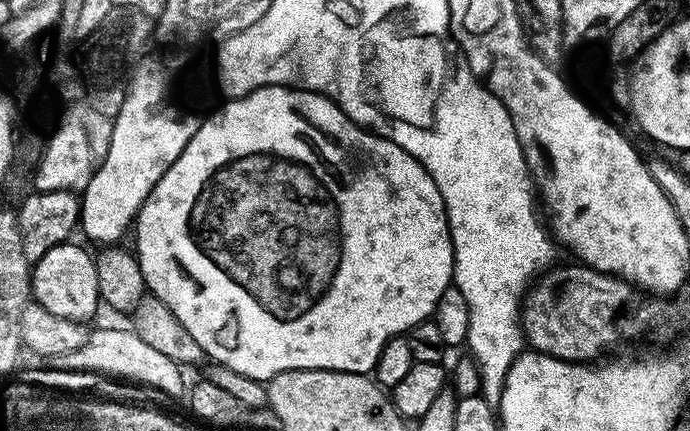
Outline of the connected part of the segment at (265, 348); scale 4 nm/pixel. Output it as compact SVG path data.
M268 84L265 88L254 90L245 96L237 96L227 102L229 104L222 105L220 109L217 107L201 123L200 128L182 150L180 157L168 167L166 174L162 174L162 178L154 185L152 193L146 197L144 205L140 207L140 214L134 222L134 233L136 232L134 252L139 257L147 291L166 302L170 306L170 310L174 310L178 322L182 322L182 326L190 334L190 338L194 338L194 342L198 342L198 346L202 346L205 357L209 361L230 366L230 370L238 370L238 374L246 374L246 378L267 382L286 370L298 370L299 368L328 368L332 372L371 373L376 367L378 354L382 354L382 346L386 346L386 342L390 338L403 336L411 332L415 324L421 324L423 320L429 319L435 313L436 304L442 298L442 294L453 283L454 254L452 252L452 235L448 229L448 211L444 208L444 199L434 178L409 152L402 150L402 146L386 139L385 136L377 136L375 132L367 128L361 128L342 111L335 100L330 100L327 96L320 95L319 92L310 92L295 86Z

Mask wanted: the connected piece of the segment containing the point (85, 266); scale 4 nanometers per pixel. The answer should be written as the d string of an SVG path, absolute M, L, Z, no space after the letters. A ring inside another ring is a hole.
M65 242L51 248L32 269L32 295L35 303L46 306L50 314L81 322L91 321L96 307L101 307L97 261L80 244Z

